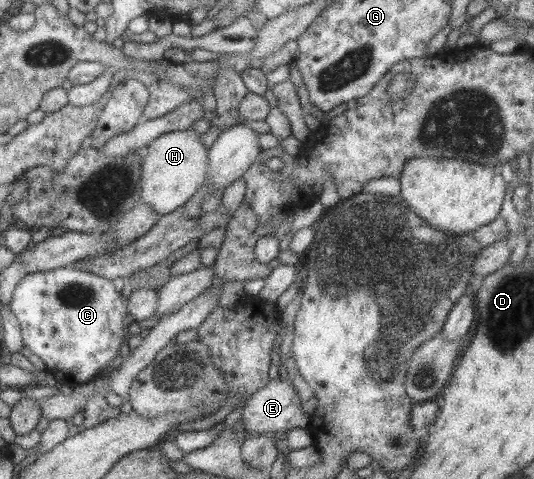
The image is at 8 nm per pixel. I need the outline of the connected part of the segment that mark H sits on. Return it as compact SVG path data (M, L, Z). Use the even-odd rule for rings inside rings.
M192 128L161 134L144 152L140 190L142 203L160 216L184 208L191 196L204 185L208 171L208 148Z

